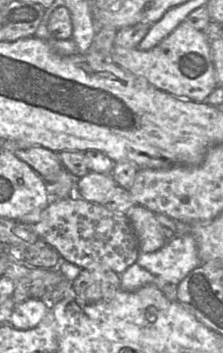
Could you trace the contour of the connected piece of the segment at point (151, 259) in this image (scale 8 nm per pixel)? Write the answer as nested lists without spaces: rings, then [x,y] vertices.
[[[182,225],[182,230],[166,244],[155,252],[139,252],[137,263],[150,273],[161,277],[167,282],[177,286],[189,272],[202,264],[199,256],[197,244],[189,231],[185,230],[186,225]]]

